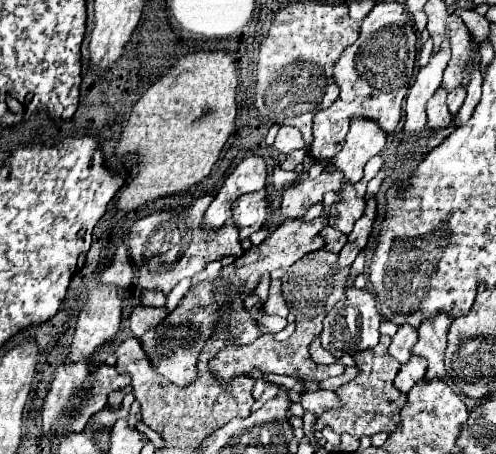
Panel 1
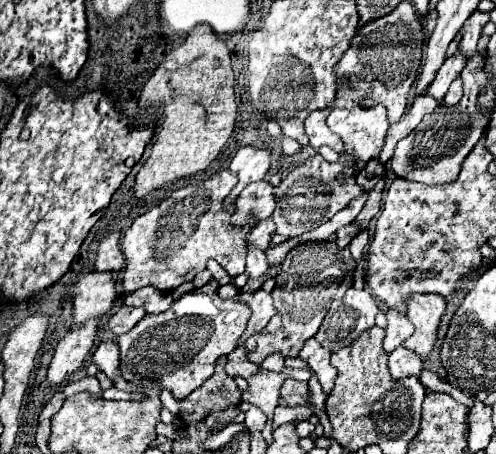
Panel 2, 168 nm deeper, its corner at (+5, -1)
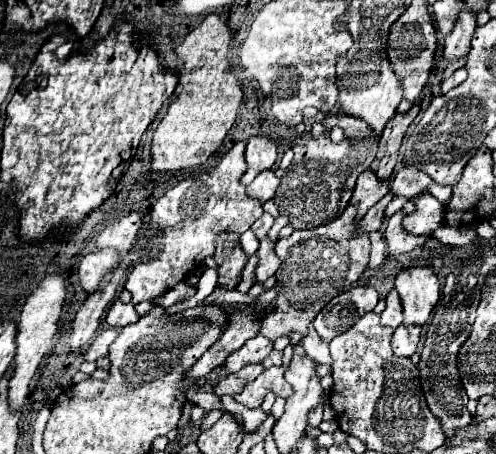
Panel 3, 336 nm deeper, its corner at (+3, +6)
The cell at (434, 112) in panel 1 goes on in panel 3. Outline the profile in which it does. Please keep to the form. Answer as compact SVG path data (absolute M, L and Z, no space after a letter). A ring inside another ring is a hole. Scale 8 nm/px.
M464 8L456 20L452 34L444 40L444 60L446 62L456 62L468 56L474 28L476 28L476 16L470 12L470 8Z

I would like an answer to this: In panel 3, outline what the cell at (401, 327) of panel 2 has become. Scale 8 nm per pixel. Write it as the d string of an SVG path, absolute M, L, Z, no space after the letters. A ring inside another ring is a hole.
M390 290L386 296L386 310L382 312L382 326L396 330L402 324L402 300L398 300L398 292Z

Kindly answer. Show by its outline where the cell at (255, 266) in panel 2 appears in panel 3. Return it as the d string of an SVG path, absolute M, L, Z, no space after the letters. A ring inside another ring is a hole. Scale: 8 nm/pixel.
M264 212L264 214L262 214L262 216L252 224L252 228L250 228L250 230L256 234L256 238L258 238L258 240L262 240L262 238L266 238L268 230L272 228L272 224L274 224L274 218L272 218L270 214L266 214L266 212Z

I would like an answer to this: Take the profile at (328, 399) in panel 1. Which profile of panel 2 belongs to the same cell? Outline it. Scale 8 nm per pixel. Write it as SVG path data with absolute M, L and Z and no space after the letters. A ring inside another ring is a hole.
M286 379L284 385L280 387L280 397L290 407L306 405L306 393L308 393L308 385L302 381L296 381L296 379Z

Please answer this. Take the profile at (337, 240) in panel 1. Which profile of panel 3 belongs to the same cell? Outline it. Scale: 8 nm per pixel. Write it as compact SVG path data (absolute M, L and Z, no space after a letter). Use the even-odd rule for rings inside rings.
M386 194L378 204L374 204L372 210L368 210L362 218L360 218L360 228L364 228L364 232L372 232L372 230L378 230L382 226L382 220L384 220L384 208L388 206L388 202L394 198L394 194Z

